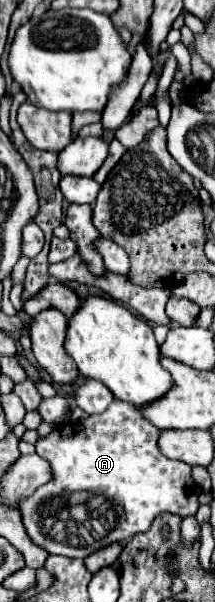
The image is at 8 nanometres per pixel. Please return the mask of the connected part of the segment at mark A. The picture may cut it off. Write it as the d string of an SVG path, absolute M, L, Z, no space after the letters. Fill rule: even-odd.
M115 399L111 407L101 415L91 415L85 419L83 427L79 423L65 423L59 429L53 429L47 437L39 437L37 455L47 459L51 465L53 477L43 487L37 487L33 495L23 499L23 507L19 507L23 525L31 541L45 549L47 553L57 553L65 557L87 557L101 547L107 547L115 541L127 541L135 533L147 531L151 521L161 511L171 511L179 517L189 517L197 513L199 501L195 505L195 481L191 477L191 467L183 461L167 459L157 449L161 429L151 425L141 417L137 407L131 403L123 403ZM93 495L93 517L89 507L85 505L87 497Z

